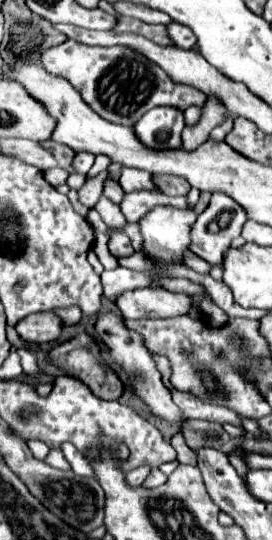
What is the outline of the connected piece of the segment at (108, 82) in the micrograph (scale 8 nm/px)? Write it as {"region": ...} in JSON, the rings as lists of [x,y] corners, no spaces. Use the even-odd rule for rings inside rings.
{"region":[[[65,40],[63,44],[49,48],[41,56],[43,68],[59,78],[65,78],[81,98],[105,120],[121,126],[135,126],[135,122],[155,106],[175,106],[185,110],[189,106],[203,106],[207,94],[187,84],[173,82],[155,62],[127,46],[87,46],[77,40]]]}

